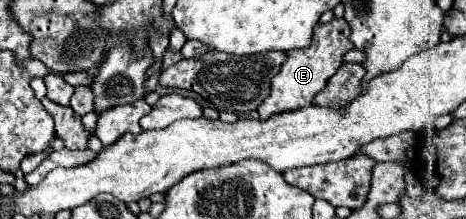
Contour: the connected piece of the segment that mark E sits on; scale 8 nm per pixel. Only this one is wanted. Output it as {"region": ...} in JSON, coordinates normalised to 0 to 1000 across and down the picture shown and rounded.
{"region":[[[717,87],[708,105],[682,105],[670,160],[670,196],[661,215],[627,224],[614,242],[618,260],[601,333],[584,361],[584,425],[554,489],[558,543],[575,543],[579,525],[601,516],[601,507],[631,507],[639,489],[665,479],[674,461],[674,434],[691,416],[704,361],[738,297],[738,251],[751,224],[760,224],[747,169],[751,169],[751,114],[738,87]]]}

